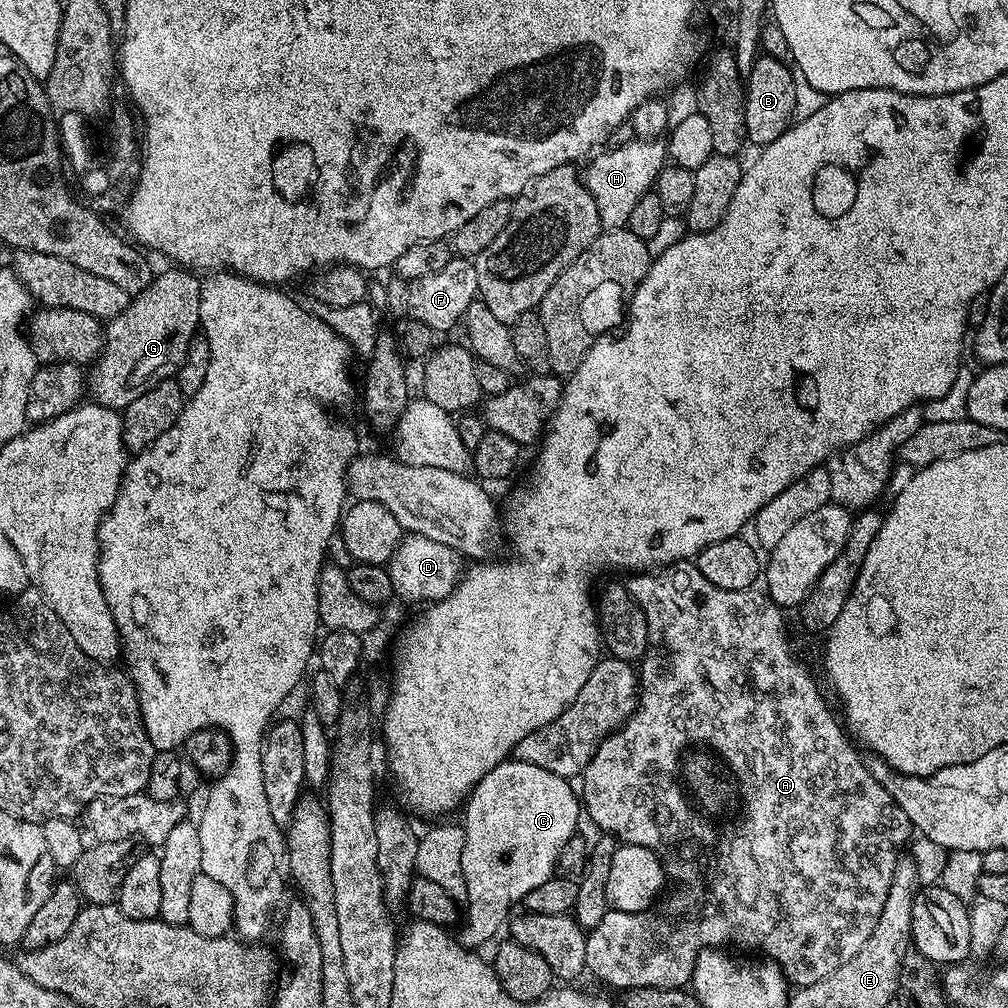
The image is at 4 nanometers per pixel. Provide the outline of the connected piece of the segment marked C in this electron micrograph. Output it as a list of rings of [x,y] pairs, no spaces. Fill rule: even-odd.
[[[510,758],[490,770],[486,777],[479,780],[468,797],[464,811],[466,820],[462,825],[465,830],[464,849],[462,849],[462,872],[466,881],[466,922],[457,941],[468,950],[494,937],[503,922],[507,921],[510,911],[523,903],[529,892],[555,875],[561,852],[577,833],[578,820],[582,818],[582,804],[579,795],[572,790],[565,777],[545,770],[530,762]]]

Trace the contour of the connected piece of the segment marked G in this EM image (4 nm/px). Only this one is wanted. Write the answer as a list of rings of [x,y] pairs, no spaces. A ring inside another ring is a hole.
[[[172,266],[169,272],[155,277],[148,288],[131,297],[130,303],[118,315],[111,317],[104,328],[104,348],[91,365],[92,377],[88,380],[88,388],[92,391],[91,399],[95,403],[123,410],[134,402],[134,398],[142,398],[146,390],[158,386],[163,380],[175,377],[184,365],[186,354],[192,341],[197,339],[200,328],[200,286],[191,271],[180,266]]]

